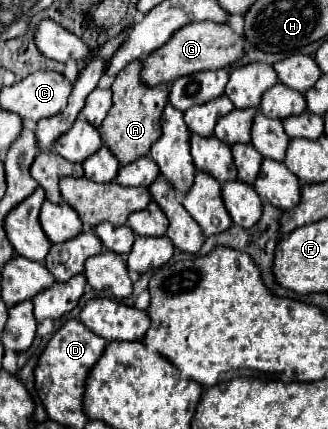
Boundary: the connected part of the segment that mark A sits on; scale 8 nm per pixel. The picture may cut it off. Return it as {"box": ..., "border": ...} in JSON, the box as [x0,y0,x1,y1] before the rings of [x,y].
{"box":[99,61,167,165],"border":[[[141,61],[129,63],[121,73],[117,73],[113,81],[113,105],[105,117],[105,121],[99,127],[103,143],[109,147],[109,151],[117,157],[119,165],[129,165],[139,157],[149,155],[151,145],[161,137],[161,113],[167,105],[167,87],[145,87],[139,83],[141,73]]]}

